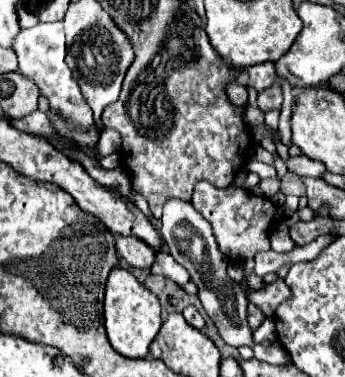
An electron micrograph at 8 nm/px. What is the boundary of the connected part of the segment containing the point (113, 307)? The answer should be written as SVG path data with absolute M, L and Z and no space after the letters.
M112 269L106 285L106 299L104 299L104 323L108 331L110 345L128 359L144 359L148 355L150 343L156 337L162 319L160 319L160 303L158 297L148 291L138 279L126 269Z

